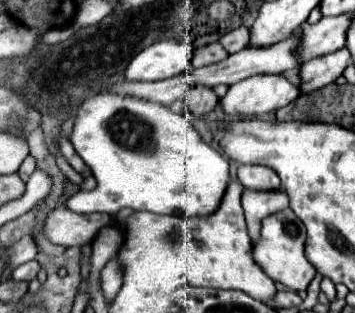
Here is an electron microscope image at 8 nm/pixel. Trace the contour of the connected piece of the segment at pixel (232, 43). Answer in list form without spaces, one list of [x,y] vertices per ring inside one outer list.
[[[240,25],[232,31],[228,31],[226,35],[220,37],[220,45],[228,51],[228,53],[236,53],[240,49],[244,49],[248,45],[248,27]]]

